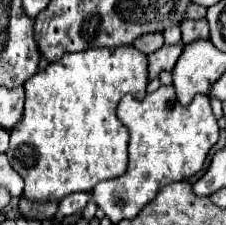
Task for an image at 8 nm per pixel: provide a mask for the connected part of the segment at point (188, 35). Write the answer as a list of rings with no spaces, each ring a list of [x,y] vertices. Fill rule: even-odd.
[[[185,19],[181,23],[181,33],[183,33],[183,43],[191,43],[195,39],[207,39],[209,37],[209,27],[207,27],[207,21],[201,19],[201,21],[189,21]]]

